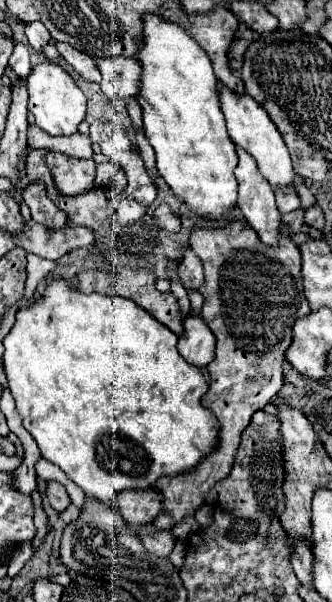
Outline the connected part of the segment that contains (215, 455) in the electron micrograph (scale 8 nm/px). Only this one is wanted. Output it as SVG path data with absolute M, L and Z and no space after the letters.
M228 222L216 228L194 228L190 248L204 264L204 284L198 292L204 296L200 318L216 336L216 358L208 364L210 390L202 404L220 424L216 448L204 456L190 472L162 476L156 482L164 494L164 510L180 522L204 504L206 492L226 478L234 464L240 434L254 412L262 410L282 388L282 362L292 340L292 326L298 318L310 314L302 288L298 246L284 234L276 246L266 246L258 234L242 222Z

